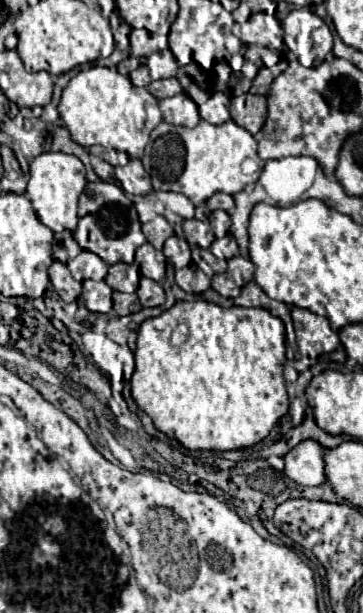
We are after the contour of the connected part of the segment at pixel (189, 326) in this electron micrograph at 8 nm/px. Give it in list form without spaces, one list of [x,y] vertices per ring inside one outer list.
[[[205,300],[175,302],[161,316],[149,318],[139,326],[135,362],[131,394],[137,406],[153,420],[157,430],[179,440],[187,450],[223,452],[255,446],[289,410],[281,372],[285,362],[285,326],[263,308],[221,308]]]

